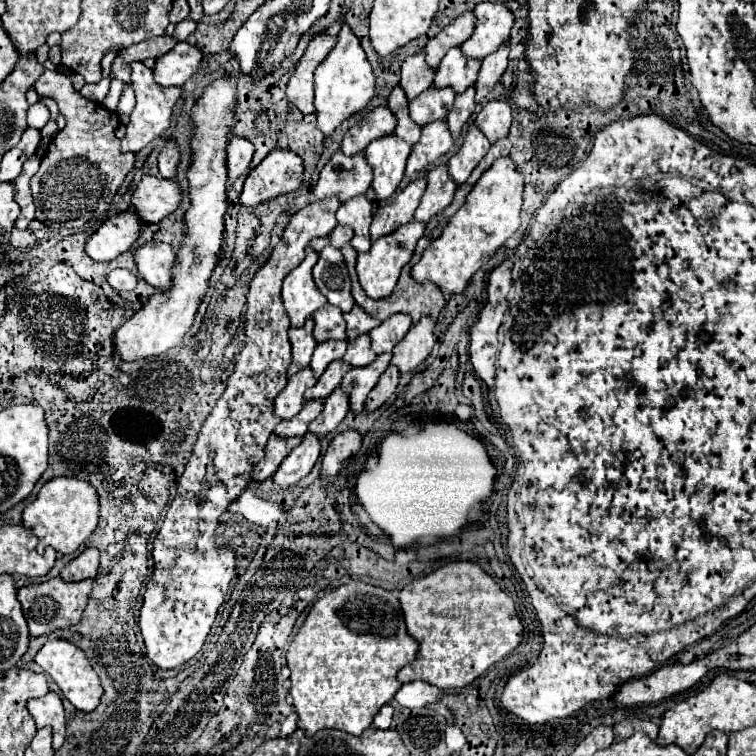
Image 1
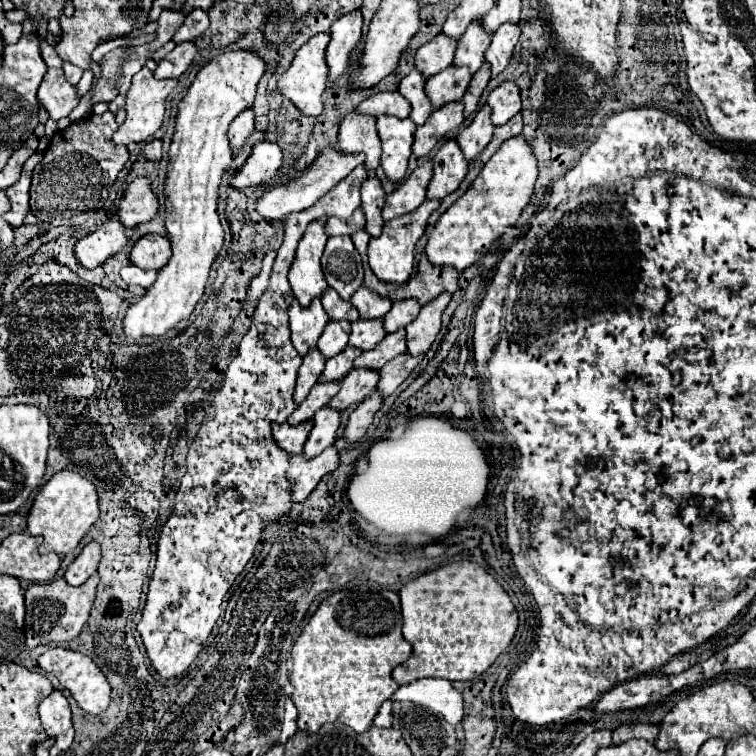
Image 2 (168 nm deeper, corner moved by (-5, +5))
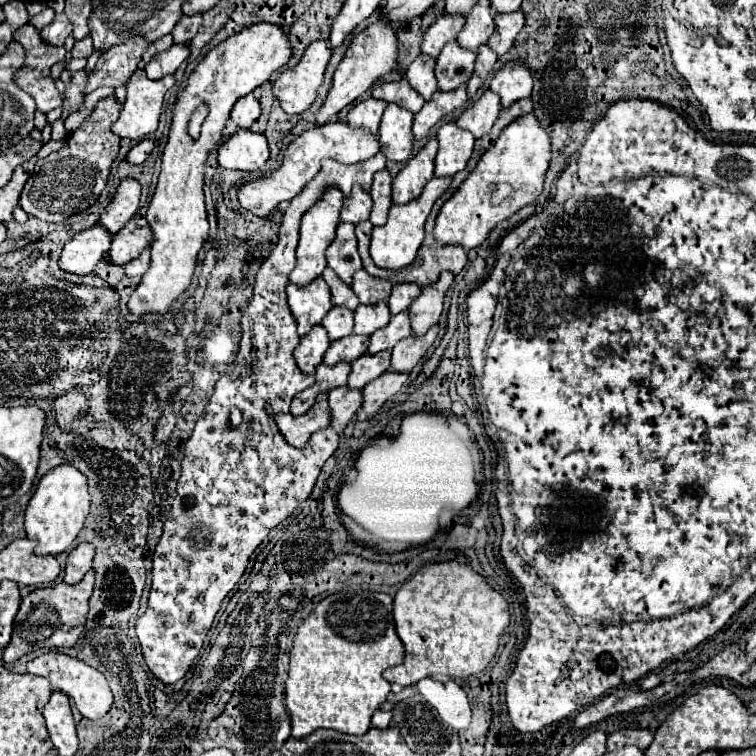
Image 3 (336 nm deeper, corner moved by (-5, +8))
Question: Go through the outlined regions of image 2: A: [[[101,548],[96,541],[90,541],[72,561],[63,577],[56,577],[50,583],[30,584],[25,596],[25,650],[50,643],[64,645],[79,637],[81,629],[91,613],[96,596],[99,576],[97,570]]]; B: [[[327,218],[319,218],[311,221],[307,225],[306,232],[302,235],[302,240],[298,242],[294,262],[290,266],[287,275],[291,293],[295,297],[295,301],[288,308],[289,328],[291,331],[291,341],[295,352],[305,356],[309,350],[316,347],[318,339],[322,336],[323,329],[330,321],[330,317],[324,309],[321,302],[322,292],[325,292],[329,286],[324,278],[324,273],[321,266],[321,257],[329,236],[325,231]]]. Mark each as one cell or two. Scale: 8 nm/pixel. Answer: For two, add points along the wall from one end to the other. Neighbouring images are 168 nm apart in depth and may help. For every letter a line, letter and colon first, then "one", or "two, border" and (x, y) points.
A: two, border (96, 573), (94, 572), (82, 584), (77, 586), (69, 584), (62, 578)
B: two, border (320, 296), (318, 295), (304, 307), (295, 300)

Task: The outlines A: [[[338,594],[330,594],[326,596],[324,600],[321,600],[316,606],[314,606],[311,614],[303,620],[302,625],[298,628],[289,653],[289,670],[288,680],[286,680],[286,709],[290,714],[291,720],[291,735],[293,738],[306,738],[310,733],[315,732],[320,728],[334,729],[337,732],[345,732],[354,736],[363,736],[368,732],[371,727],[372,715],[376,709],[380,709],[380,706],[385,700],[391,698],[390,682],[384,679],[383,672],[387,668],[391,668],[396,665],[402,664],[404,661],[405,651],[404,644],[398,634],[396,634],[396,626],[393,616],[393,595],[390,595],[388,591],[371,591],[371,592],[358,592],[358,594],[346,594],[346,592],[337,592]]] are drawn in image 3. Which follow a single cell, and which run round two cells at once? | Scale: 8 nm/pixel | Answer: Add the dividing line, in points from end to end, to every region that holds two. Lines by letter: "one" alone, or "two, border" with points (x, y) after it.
A: one

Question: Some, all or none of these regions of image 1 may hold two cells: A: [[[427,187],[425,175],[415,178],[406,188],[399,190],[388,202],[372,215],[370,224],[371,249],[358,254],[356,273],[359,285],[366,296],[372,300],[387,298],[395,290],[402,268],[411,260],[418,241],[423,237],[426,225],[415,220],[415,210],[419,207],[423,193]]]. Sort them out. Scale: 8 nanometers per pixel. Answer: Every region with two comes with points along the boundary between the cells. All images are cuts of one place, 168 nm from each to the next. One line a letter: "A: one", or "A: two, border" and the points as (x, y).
A: two, border (414, 219), (397, 227), (390, 233), (378, 237), (372, 242)

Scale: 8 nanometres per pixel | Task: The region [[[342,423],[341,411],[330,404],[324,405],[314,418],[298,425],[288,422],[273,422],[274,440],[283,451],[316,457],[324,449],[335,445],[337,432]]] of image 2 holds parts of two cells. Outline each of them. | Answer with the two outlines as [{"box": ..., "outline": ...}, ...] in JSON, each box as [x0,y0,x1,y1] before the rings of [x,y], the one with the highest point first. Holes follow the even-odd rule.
[{"box":[303,404,342,457],"outline":[[[326,404],[318,409],[313,420],[314,426],[303,450],[303,454],[308,457],[316,457],[324,449],[335,445],[338,440],[336,431],[338,431],[342,423],[342,415],[341,411],[338,411],[330,404]]]},{"box":[272,420,314,454],"outline":[[[314,420],[302,421],[298,425],[289,425],[288,422],[273,422],[272,433],[274,440],[283,451],[293,454],[303,454],[304,445],[310,431],[313,429]]]}]

